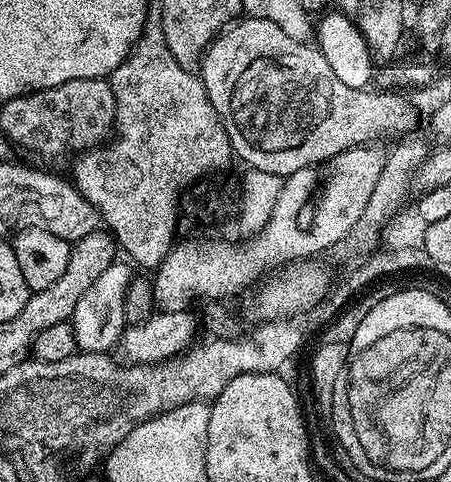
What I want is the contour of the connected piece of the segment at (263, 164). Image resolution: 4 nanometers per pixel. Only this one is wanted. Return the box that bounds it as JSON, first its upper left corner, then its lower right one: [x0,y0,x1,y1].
[200,16,418,176]

